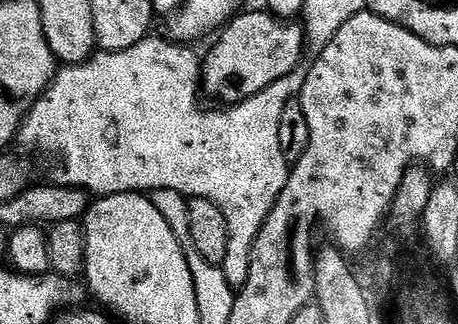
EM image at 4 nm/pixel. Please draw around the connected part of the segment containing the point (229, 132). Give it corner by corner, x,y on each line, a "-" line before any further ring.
146,38
130,50
121,52
97,51
91,60
84,64
69,64
61,67
52,80
51,86
42,93
32,105
24,123
20,126
18,133
18,144
21,144
28,152
41,152
44,156
52,159
52,176
55,183
70,188
82,188
93,197
117,196
123,192
134,192
137,194
153,194
159,188
165,188
168,192
177,192
183,198
206,198
222,210
222,218
226,218
226,230
228,231
228,245
226,246
226,258
223,262
223,270
226,274
226,282
233,290
239,290
246,286
248,275
250,274
250,258
252,257
252,247
270,214
270,210
276,205
276,199
282,194
282,190
288,181
290,164
282,156
281,146
278,143
278,125
281,123
282,110
291,100
299,97
300,91
304,89
304,83
308,77
308,68
301,66
296,68
286,78
278,78
278,82
270,82
266,90
254,94
250,99
243,100
241,104
234,104
228,107
215,106
216,108
200,108
200,96
202,97
202,81
200,79
201,57
196,56
196,48
187,44
177,44
171,38
165,40
152,40

